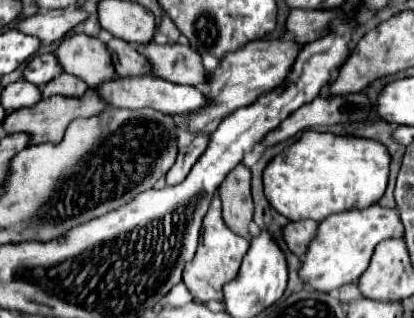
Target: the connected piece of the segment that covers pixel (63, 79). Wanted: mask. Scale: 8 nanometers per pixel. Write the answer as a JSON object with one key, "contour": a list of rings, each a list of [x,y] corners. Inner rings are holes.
{"contour":[[[61,73],[55,79],[51,79],[45,87],[43,87],[43,97],[53,97],[53,95],[63,95],[63,97],[81,97],[87,91],[87,83],[83,83],[83,79],[77,79],[75,75],[69,73]]]}

